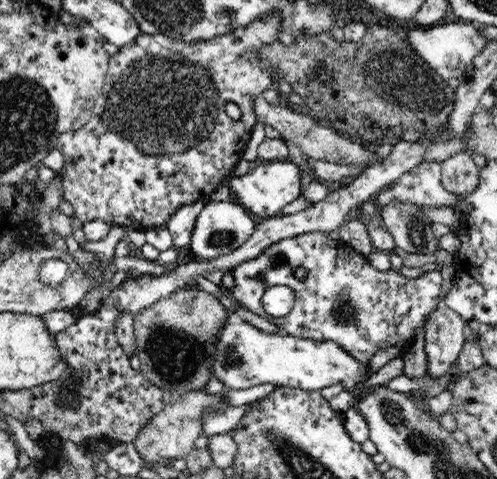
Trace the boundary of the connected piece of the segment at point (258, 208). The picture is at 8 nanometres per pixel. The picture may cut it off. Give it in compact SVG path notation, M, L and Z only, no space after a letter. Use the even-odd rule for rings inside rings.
M287 159L269 161L254 167L244 176L233 176L229 188L236 204L244 206L260 218L275 217L283 208L302 196L302 172L296 164Z

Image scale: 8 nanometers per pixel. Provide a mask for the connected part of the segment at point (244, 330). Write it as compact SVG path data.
M232 318L229 324L221 330L221 338L217 342L217 358L213 364L212 376L220 379L226 389L244 390L252 388L258 384L275 384L280 387L290 387L302 390L320 390L326 386L341 384L346 390L358 398L362 394L360 388L356 389L356 384L362 384L370 378L368 373L368 363L361 359L354 358L349 351L345 351L337 342L320 342L310 338L294 337L287 333L266 333L254 327L252 324Z

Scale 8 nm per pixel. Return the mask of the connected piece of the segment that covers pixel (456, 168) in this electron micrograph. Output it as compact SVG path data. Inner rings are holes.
M461 151L441 163L442 187L456 197L466 197L481 185L480 172L472 156Z

